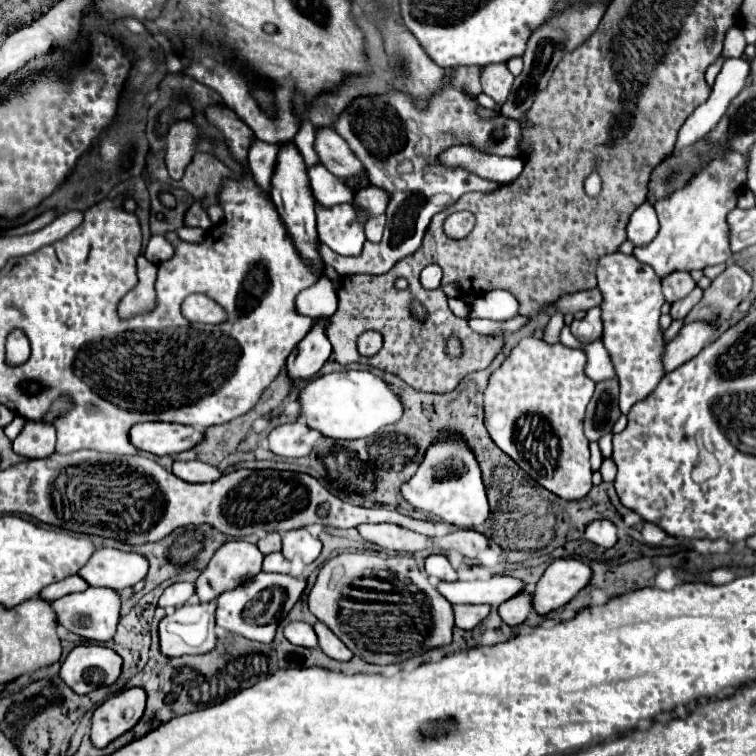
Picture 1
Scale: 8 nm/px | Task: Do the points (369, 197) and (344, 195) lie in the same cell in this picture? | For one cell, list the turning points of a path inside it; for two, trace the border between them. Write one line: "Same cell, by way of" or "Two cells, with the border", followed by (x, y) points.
Two cells, with the border (355, 191), (354, 204), (356, 204), (356, 206), (358, 206), (359, 208), (366, 210), (367, 213), (365, 222), (362, 224)

